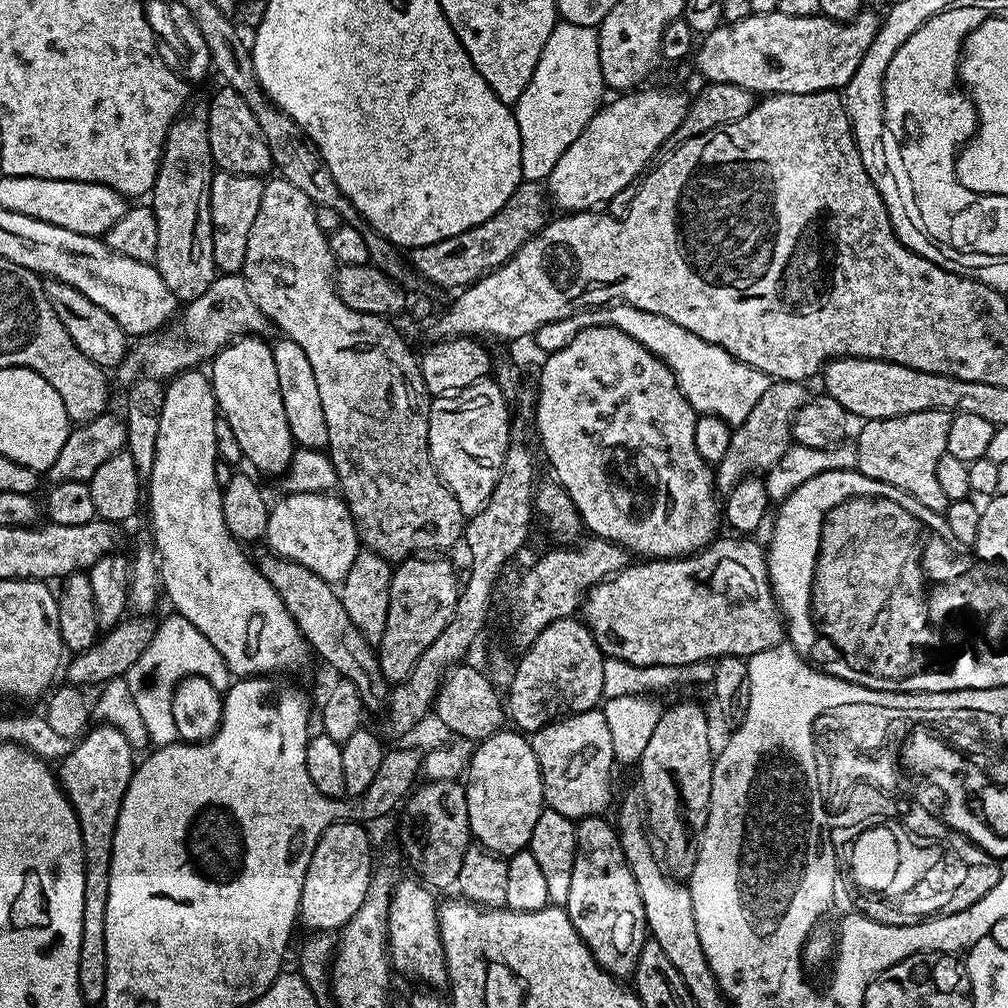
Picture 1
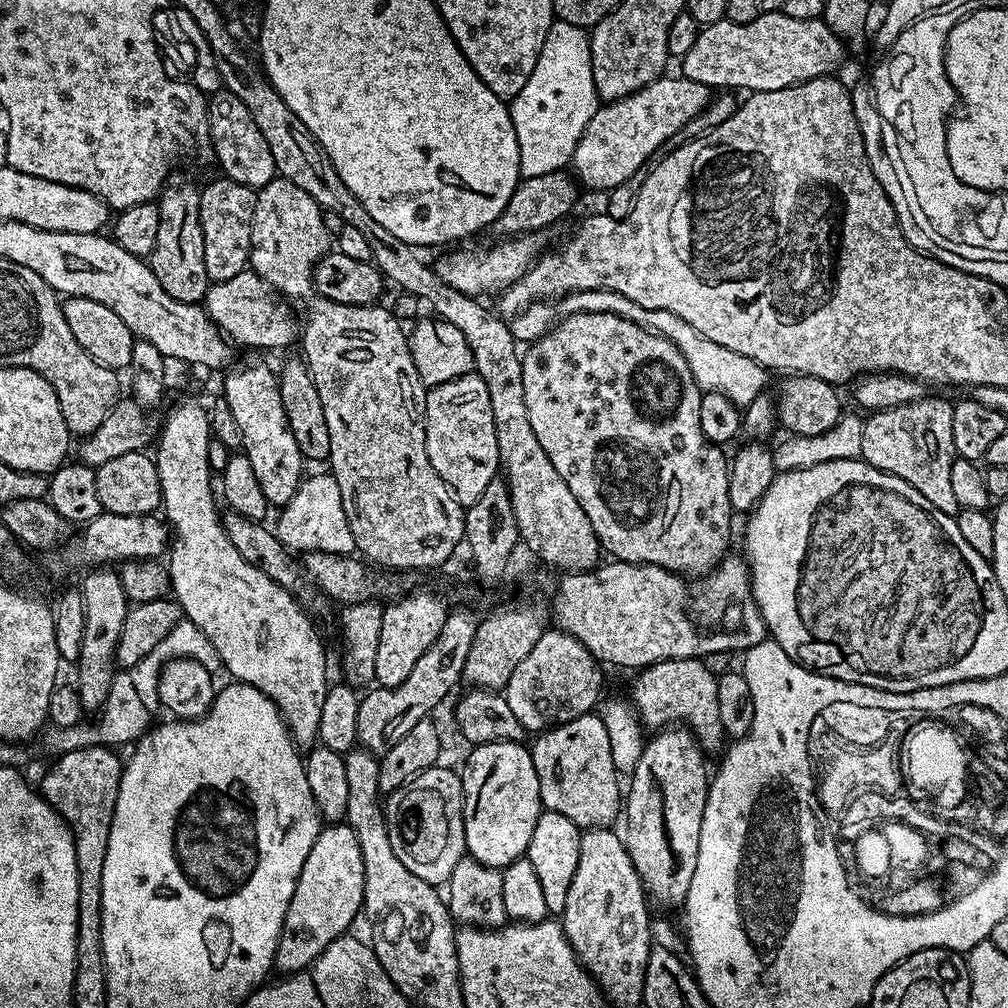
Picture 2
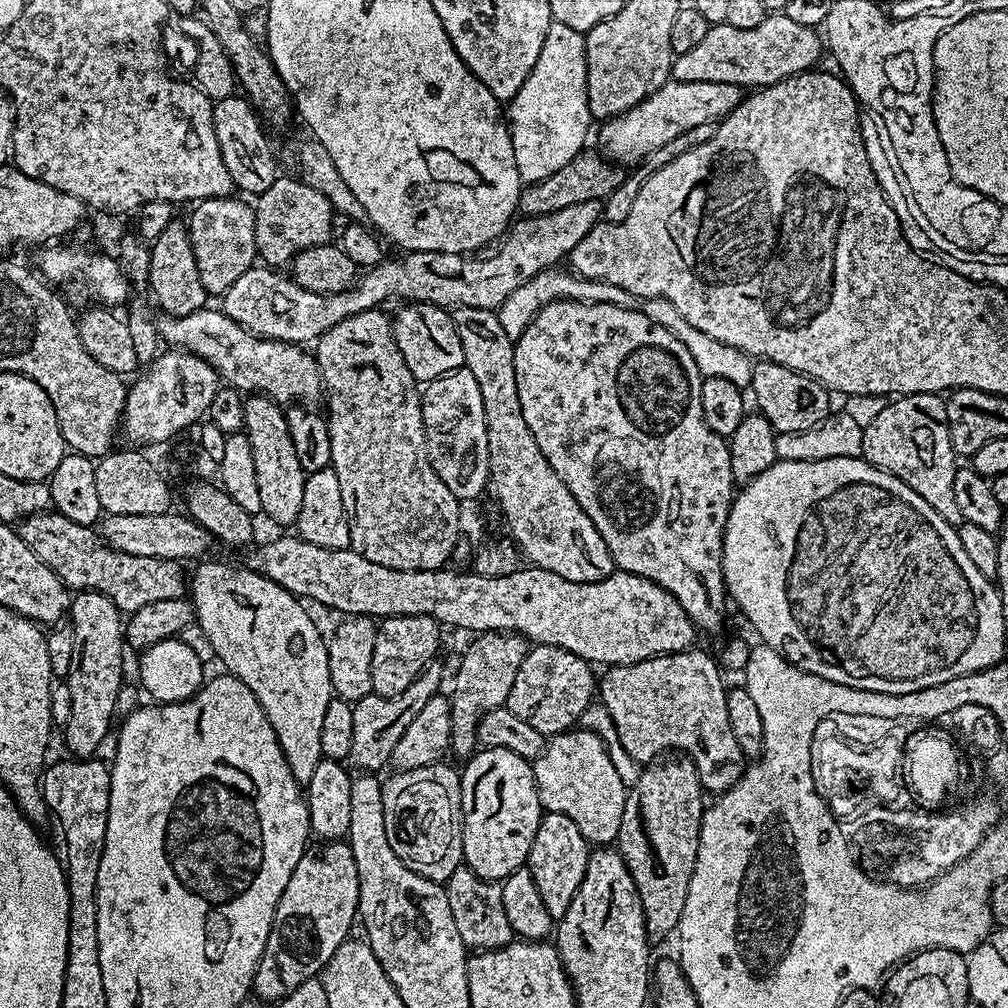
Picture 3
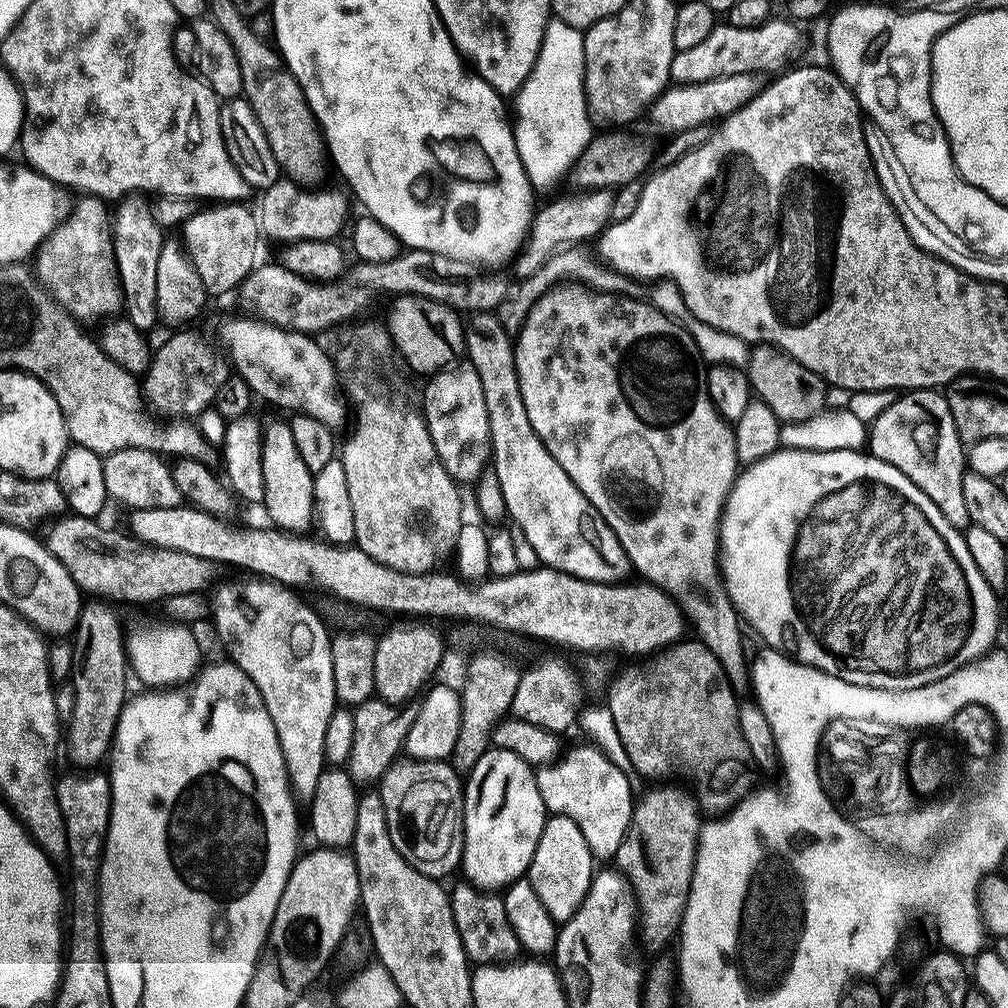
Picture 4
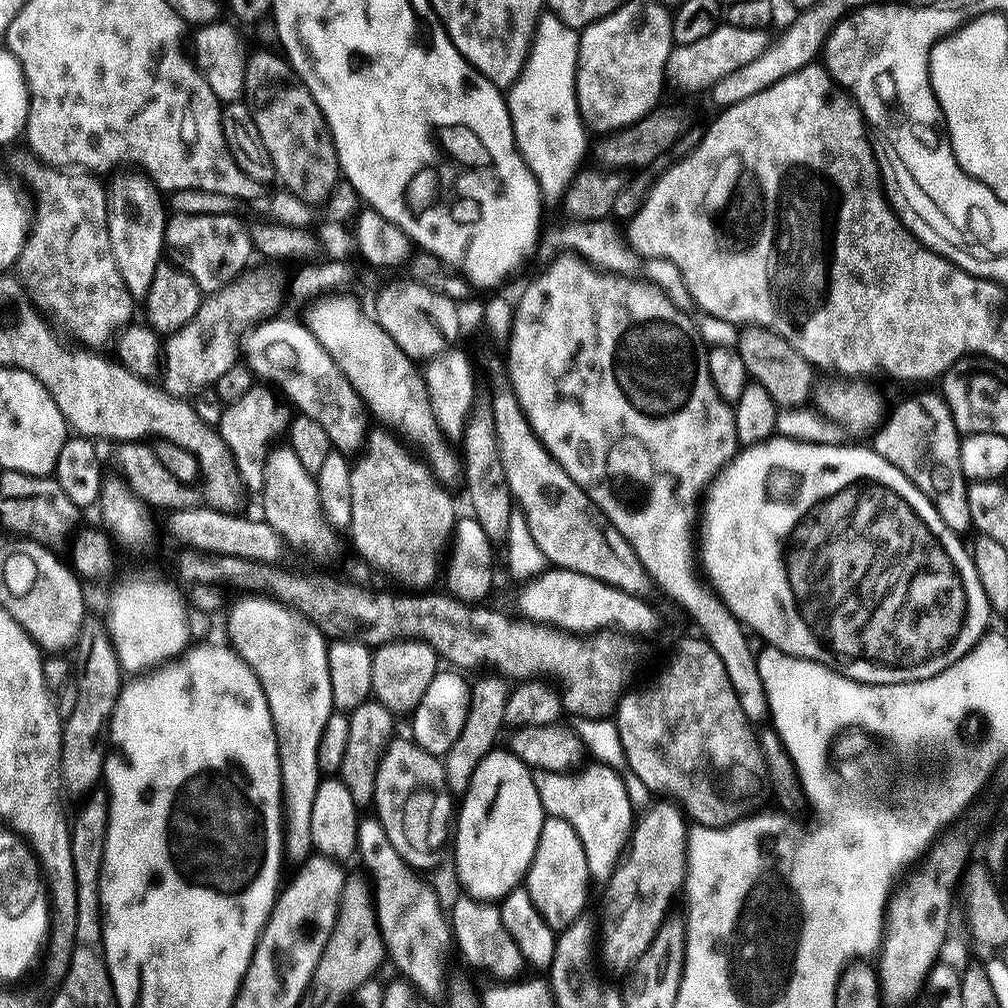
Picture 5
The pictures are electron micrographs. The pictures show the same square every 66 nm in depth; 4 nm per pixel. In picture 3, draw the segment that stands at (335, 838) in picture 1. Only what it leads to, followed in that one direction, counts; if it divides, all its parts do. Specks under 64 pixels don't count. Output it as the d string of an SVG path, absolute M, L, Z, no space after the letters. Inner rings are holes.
M316 842L305 848L298 866L294 866L294 874L290 874L290 882L286 882L282 898L276 903L272 933L268 935L264 953L256 967L252 979L252 992L269 1002L284 1000L305 978L320 974L324 964L330 962L335 951L349 939L351 932L348 931L351 930L352 923L357 923L359 906L358 866L354 862L354 854L348 843Z

